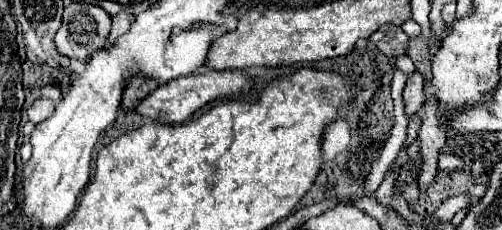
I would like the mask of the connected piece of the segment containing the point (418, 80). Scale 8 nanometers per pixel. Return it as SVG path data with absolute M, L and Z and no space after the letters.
M414 71L412 75L408 75L406 87L404 87L404 101L406 101L406 115L414 115L426 101L424 97L424 77L422 73Z

